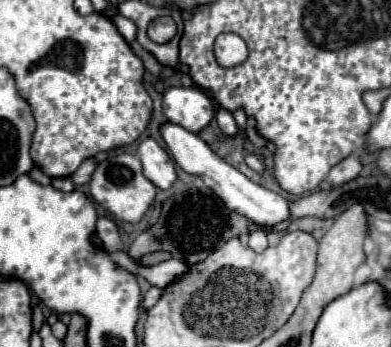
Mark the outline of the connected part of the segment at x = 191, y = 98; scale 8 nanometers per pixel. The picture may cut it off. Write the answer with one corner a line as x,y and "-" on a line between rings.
200,88
166,90
162,110
170,122
180,124
190,132
200,132
214,120
212,102

